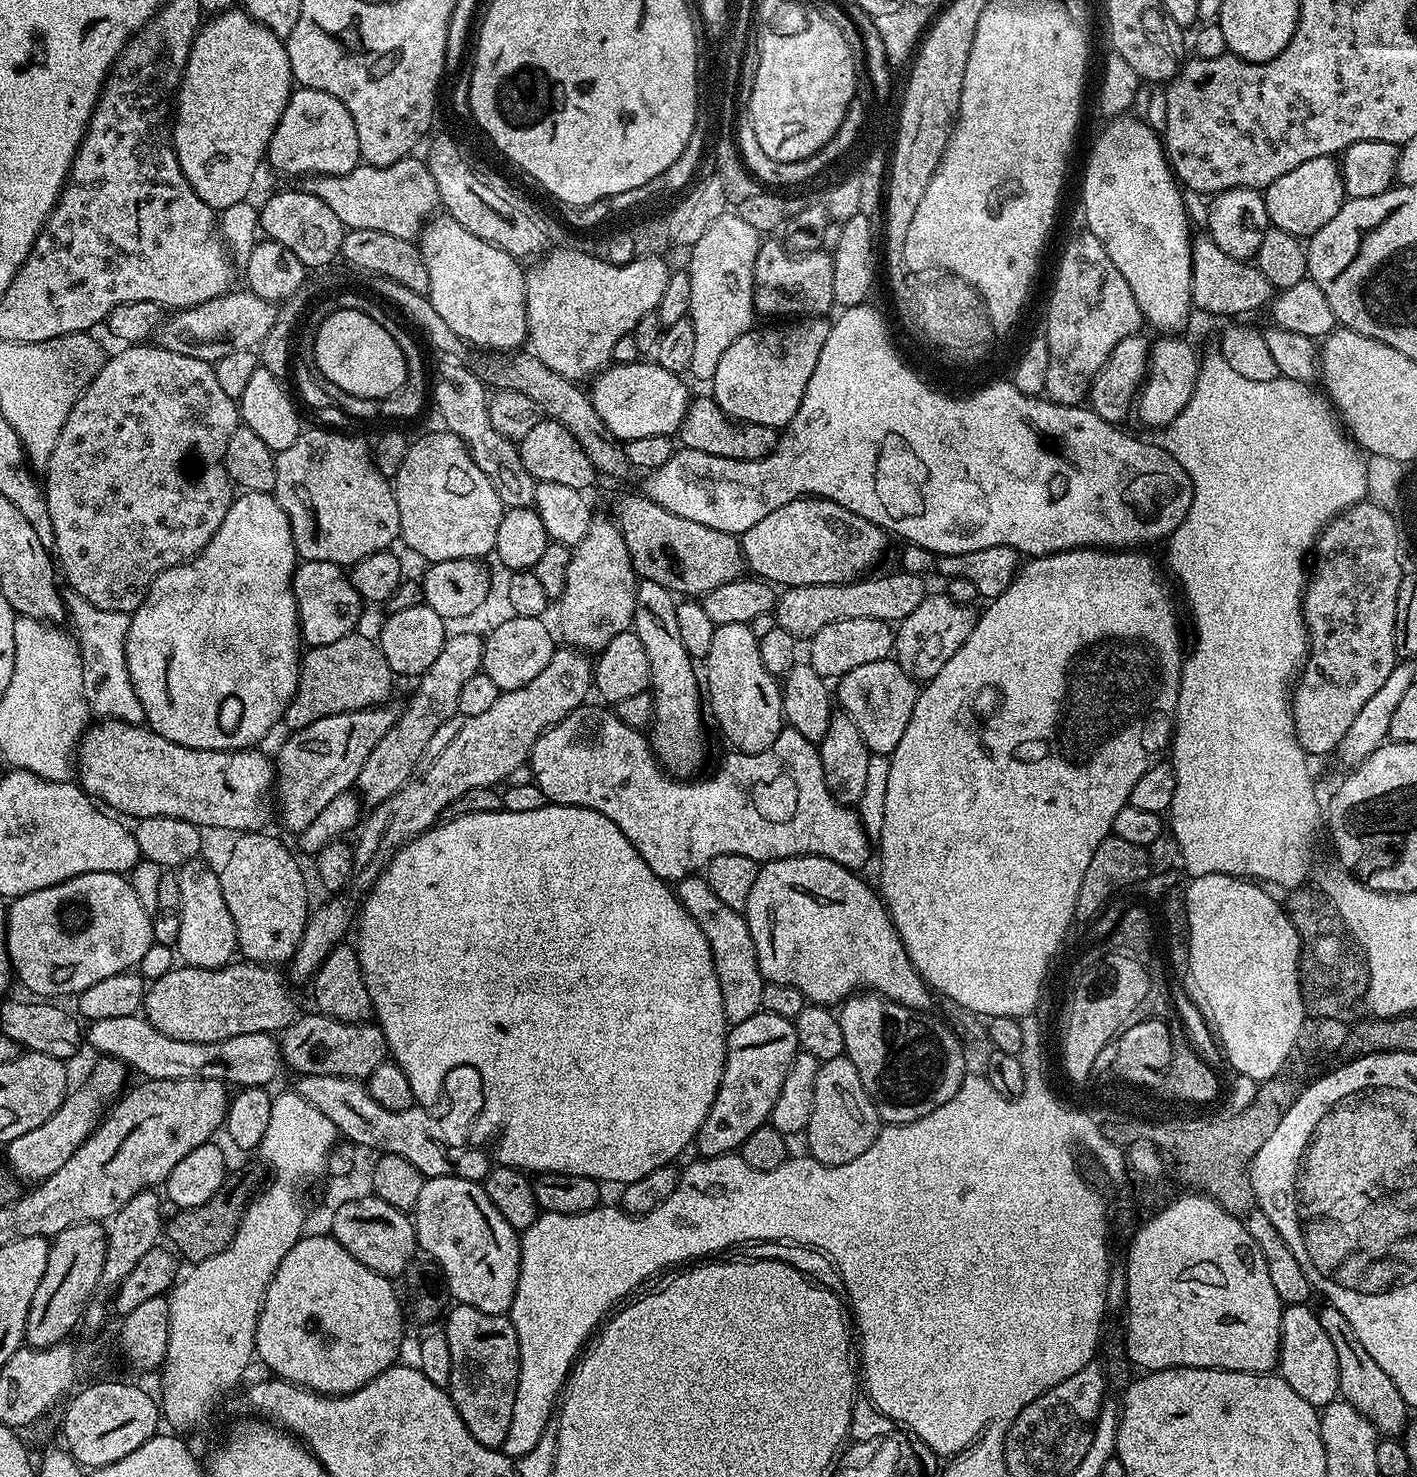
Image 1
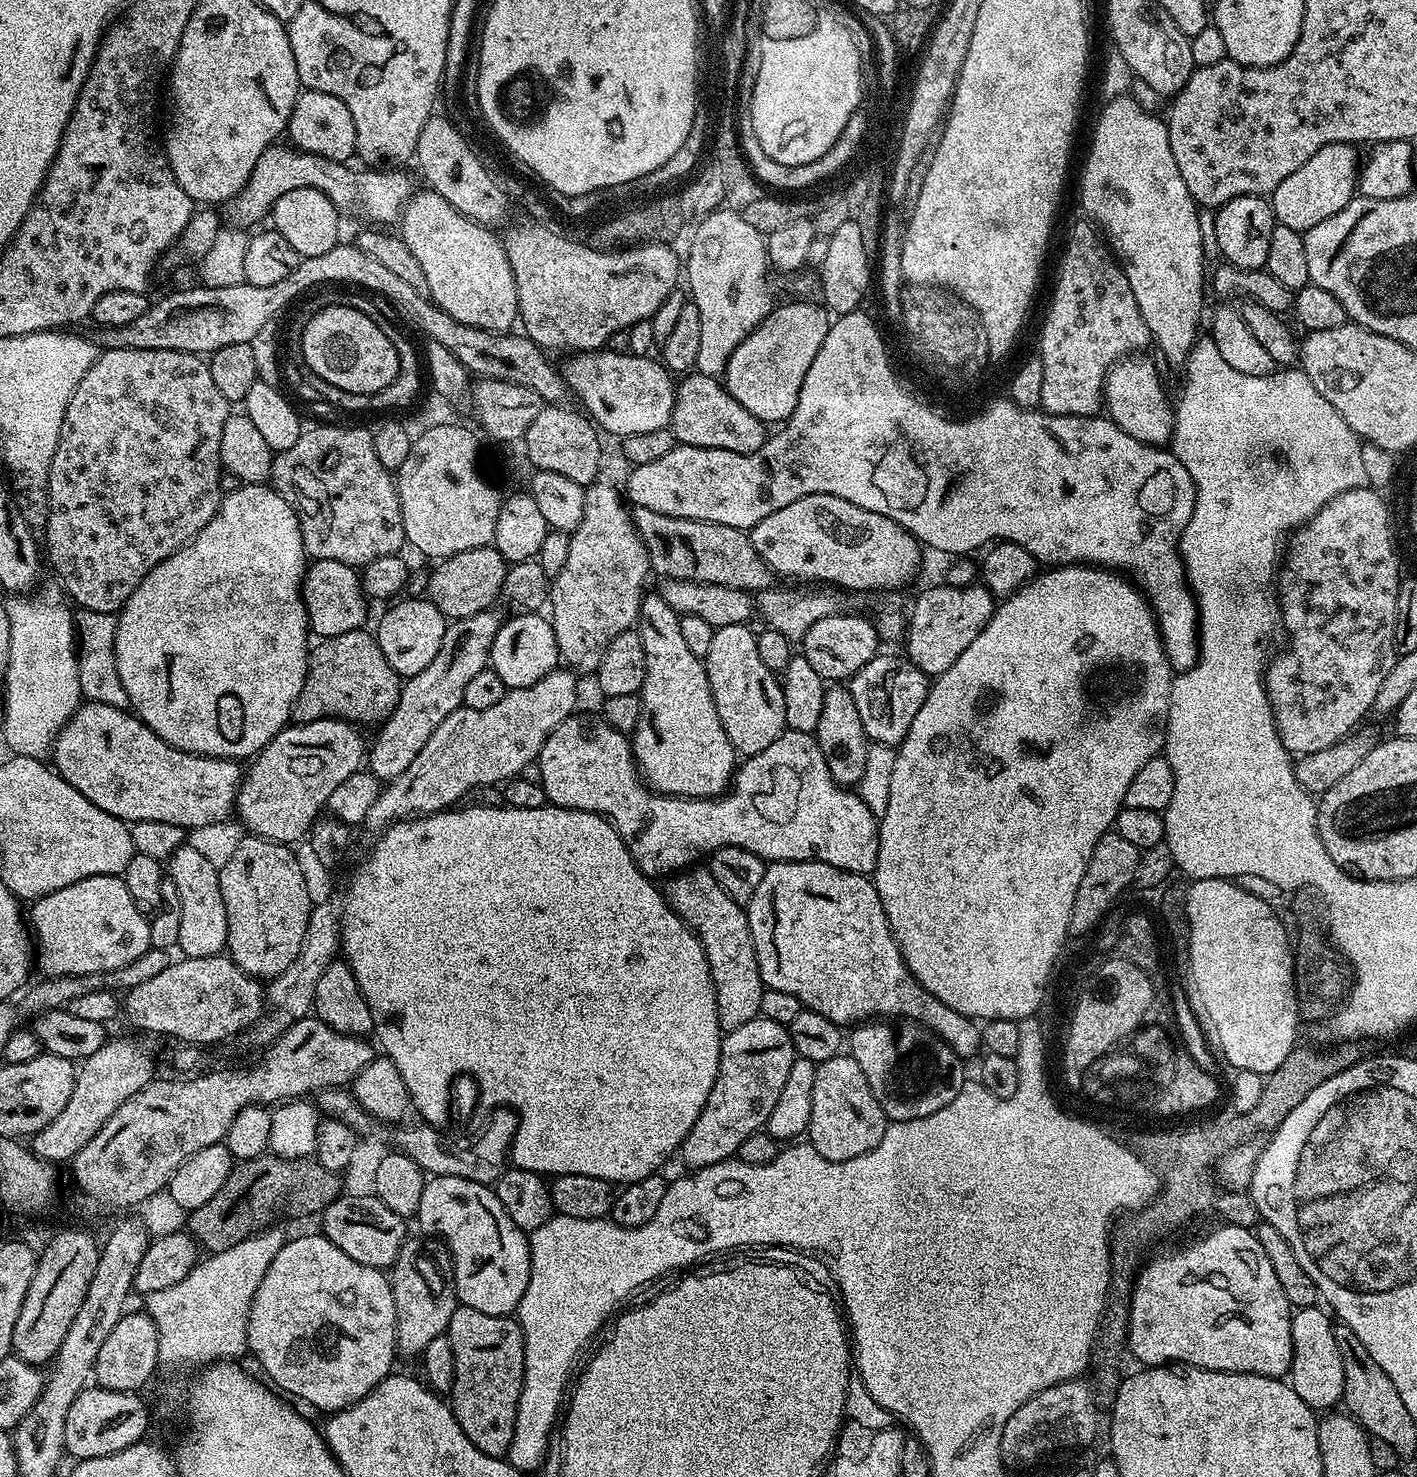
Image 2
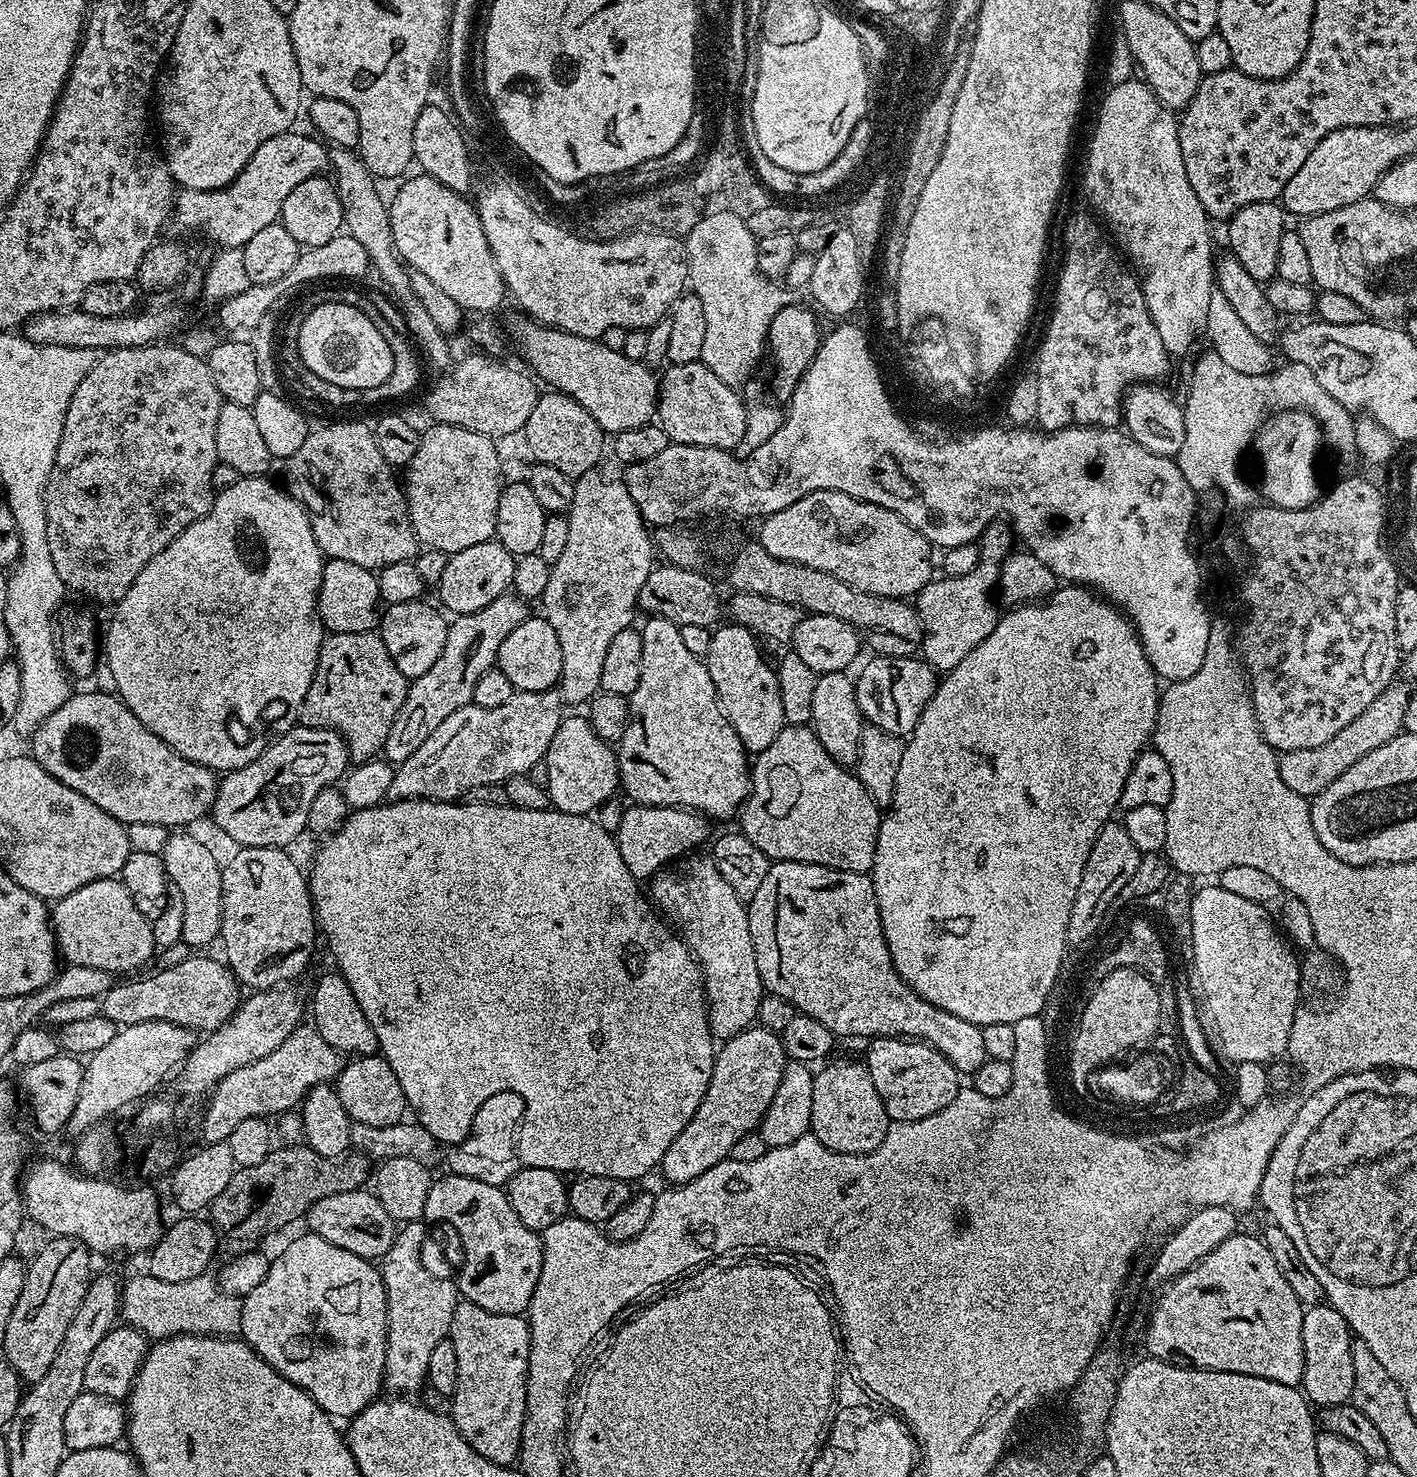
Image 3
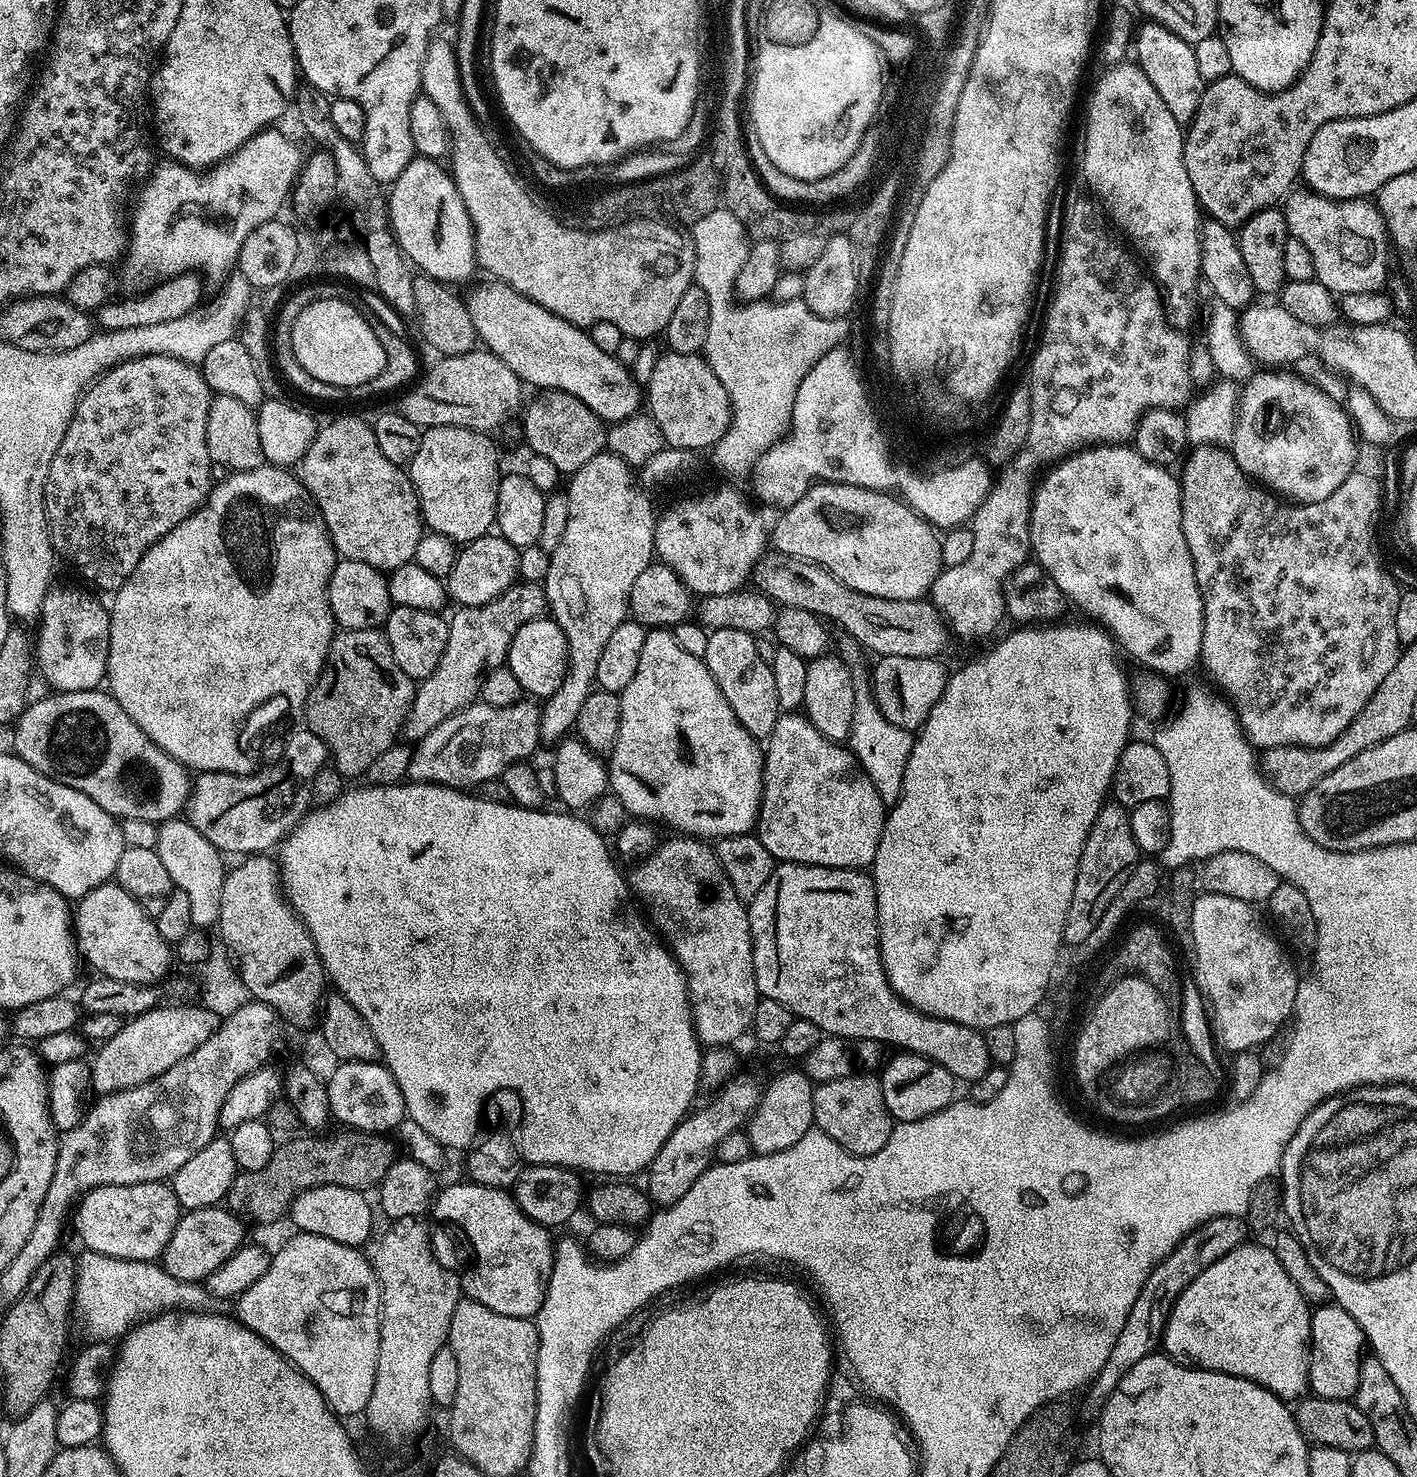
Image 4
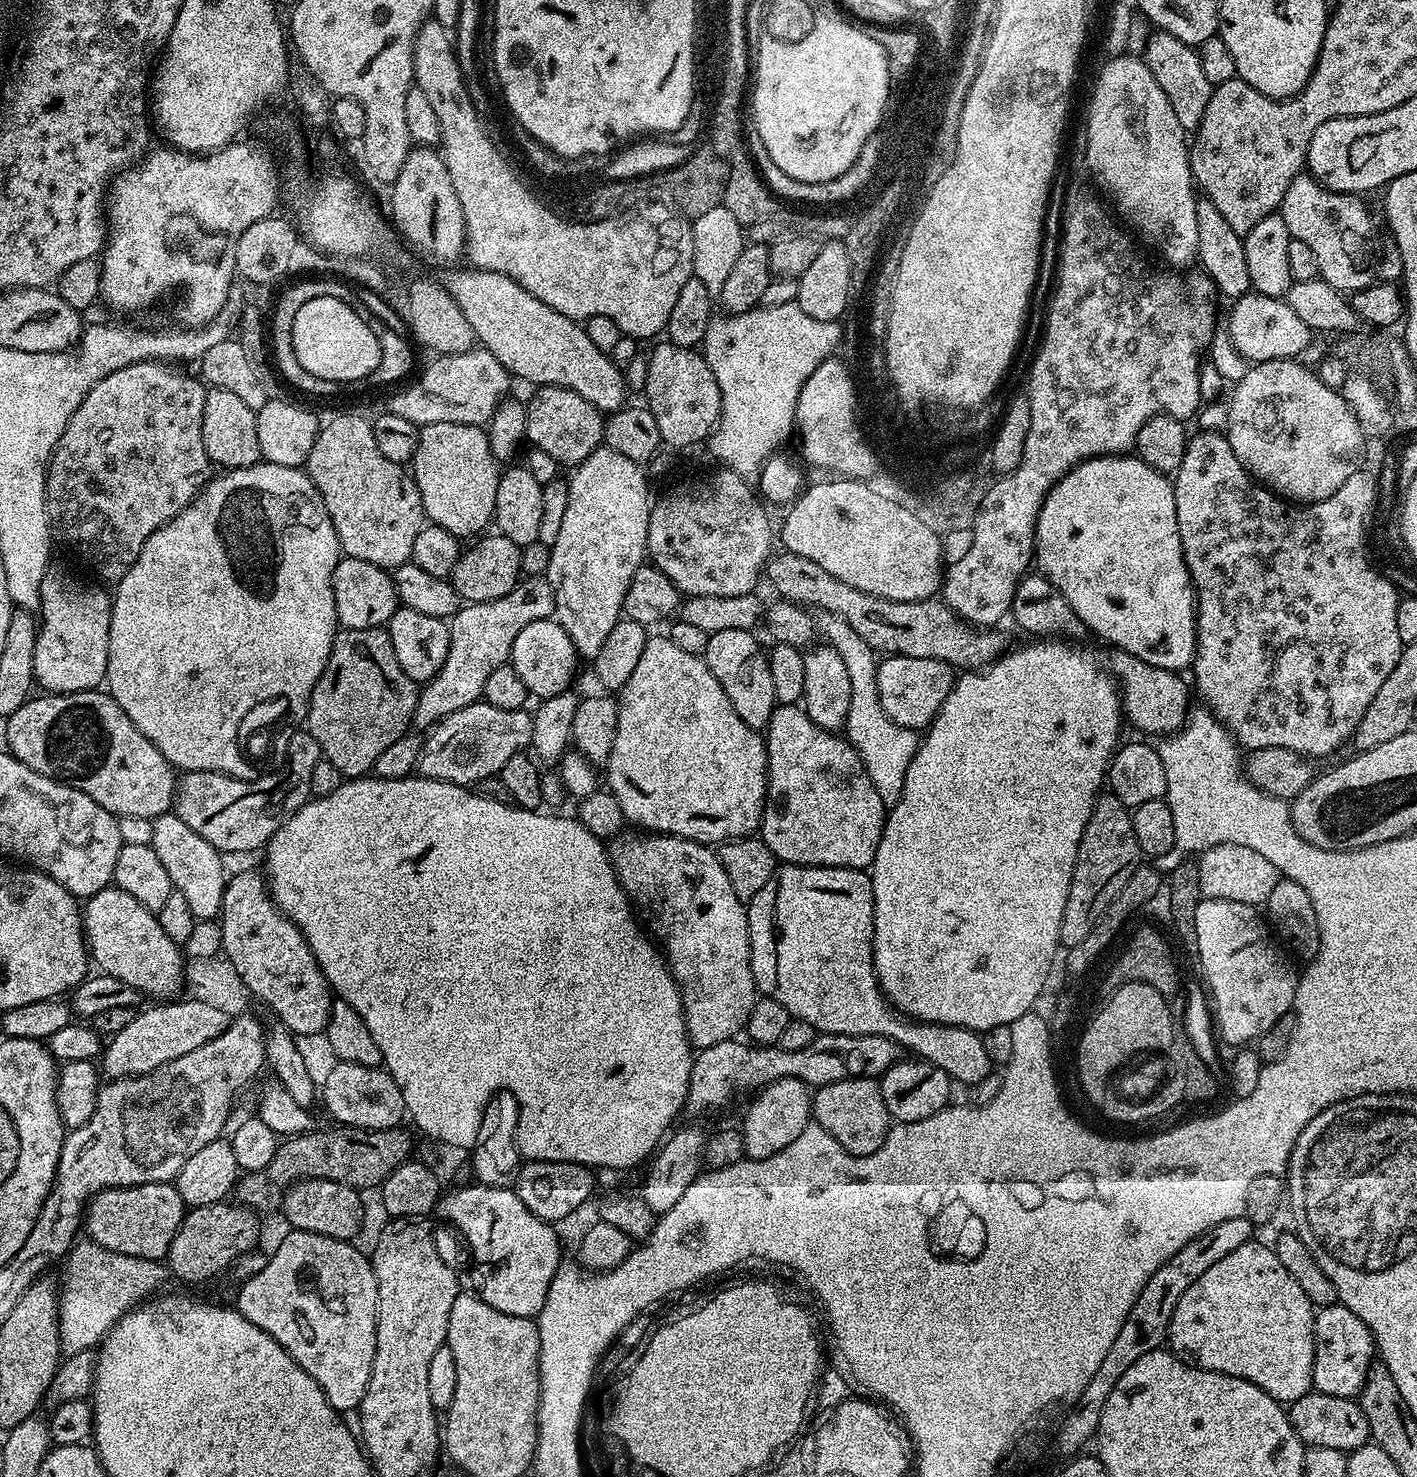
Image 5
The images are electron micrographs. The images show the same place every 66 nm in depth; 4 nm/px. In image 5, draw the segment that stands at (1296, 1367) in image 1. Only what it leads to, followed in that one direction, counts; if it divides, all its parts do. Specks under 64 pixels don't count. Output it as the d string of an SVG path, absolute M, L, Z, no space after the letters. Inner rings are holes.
M1337 1302L1316 1312L1314 1338L1316 1349L1312 1367L1313 1389L1347 1400L1359 1397L1364 1382L1368 1379L1368 1370L1377 1355L1376 1341L1366 1322L1362 1322L1362 1318L1355 1316L1345 1304Z

